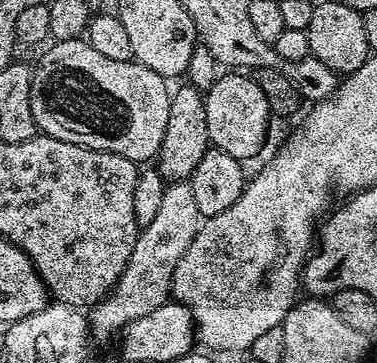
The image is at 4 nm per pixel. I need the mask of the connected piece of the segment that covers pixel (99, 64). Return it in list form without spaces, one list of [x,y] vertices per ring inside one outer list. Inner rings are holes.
[[[84,39],[56,41],[44,51],[40,62],[35,63],[32,70],[30,91],[30,111],[34,111],[37,130],[46,137],[117,153],[137,163],[151,162],[160,151],[166,135],[166,123],[170,119],[172,99],[166,78],[135,59],[109,59],[102,55],[102,51],[94,51],[94,47]]]

